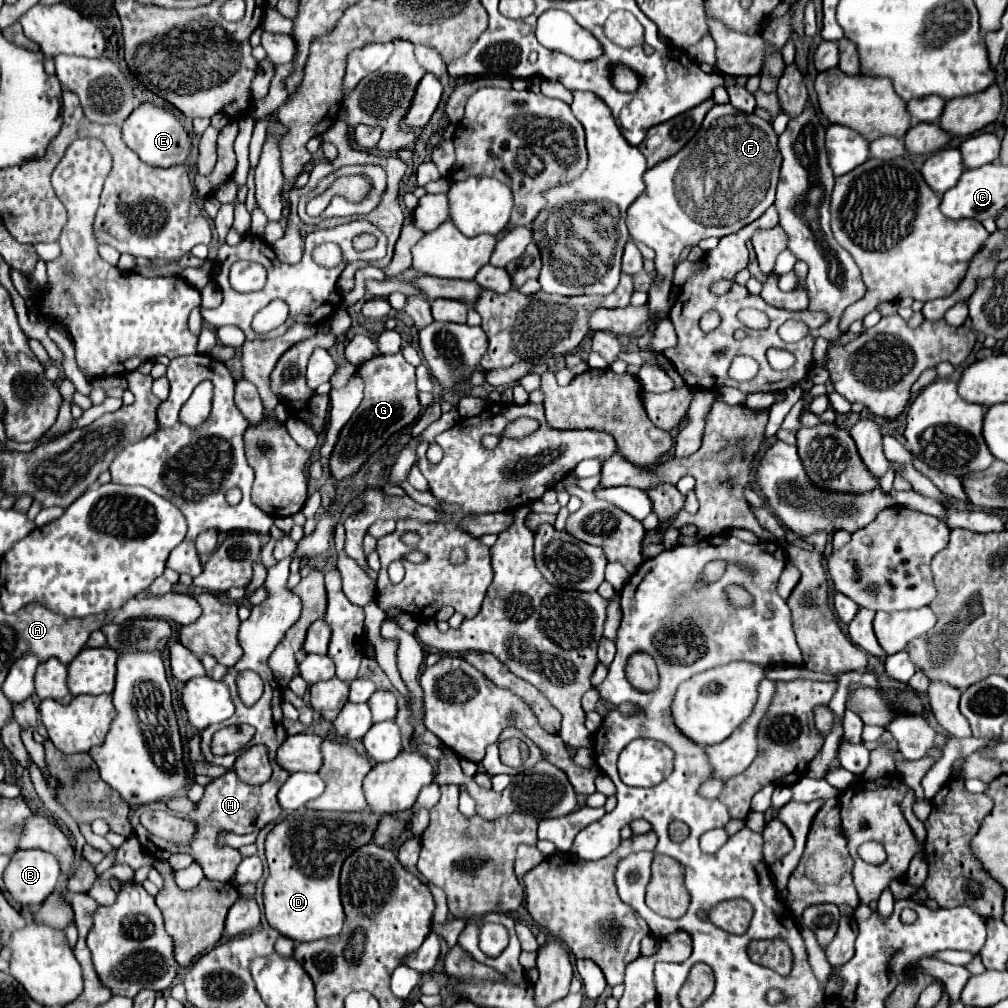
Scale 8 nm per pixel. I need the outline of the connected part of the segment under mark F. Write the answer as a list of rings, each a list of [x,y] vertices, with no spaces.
[[[714,104],[702,122],[702,128],[688,142],[688,146],[684,146],[676,156],[644,172],[646,188],[628,208],[626,226],[634,240],[650,246],[656,252],[656,272],[662,282],[652,282],[650,290],[662,294],[670,292],[674,268],[686,246],[694,246],[704,238],[722,238],[726,234],[734,234],[760,218],[772,206],[780,174],[780,152],[776,140],[778,136],[774,134],[770,122],[754,114],[744,114],[732,104]]]

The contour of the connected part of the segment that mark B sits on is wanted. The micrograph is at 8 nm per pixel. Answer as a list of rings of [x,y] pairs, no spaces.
[[[16,850],[4,870],[4,886],[18,904],[42,904],[56,888],[60,864],[44,850]]]

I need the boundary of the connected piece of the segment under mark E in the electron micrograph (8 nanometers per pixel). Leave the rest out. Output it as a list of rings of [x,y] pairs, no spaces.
[[[140,104],[122,124],[122,138],[130,150],[134,150],[142,162],[150,166],[160,166],[160,168],[170,168],[174,164],[182,164],[188,154],[190,154],[190,136],[182,128],[180,120],[158,106],[152,104]]]

